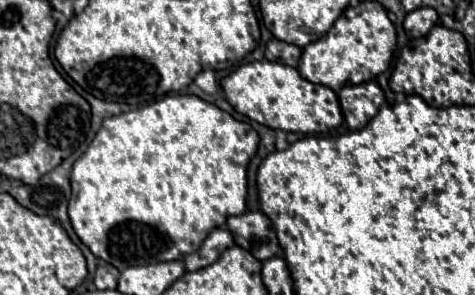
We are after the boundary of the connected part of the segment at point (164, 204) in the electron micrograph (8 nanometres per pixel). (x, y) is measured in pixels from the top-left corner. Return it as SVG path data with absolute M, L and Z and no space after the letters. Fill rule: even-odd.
M167 95L165 99L133 109L115 117L107 117L101 123L101 129L97 131L95 139L87 147L87 151L75 161L73 171L71 171L71 201L69 201L69 219L71 225L77 233L77 237L91 249L91 253L97 259L103 259L105 263L117 267L119 271L131 267L131 265L147 265L147 263L159 263L159 261L173 261L173 259L183 259L185 255L193 253L199 249L207 233L215 227L223 227L227 217L231 215L241 215L245 213L245 197L247 197L247 163L255 155L259 145L259 137L255 129L249 123L241 123L233 119L229 113L221 111L219 107L205 103L199 97L193 95Z

